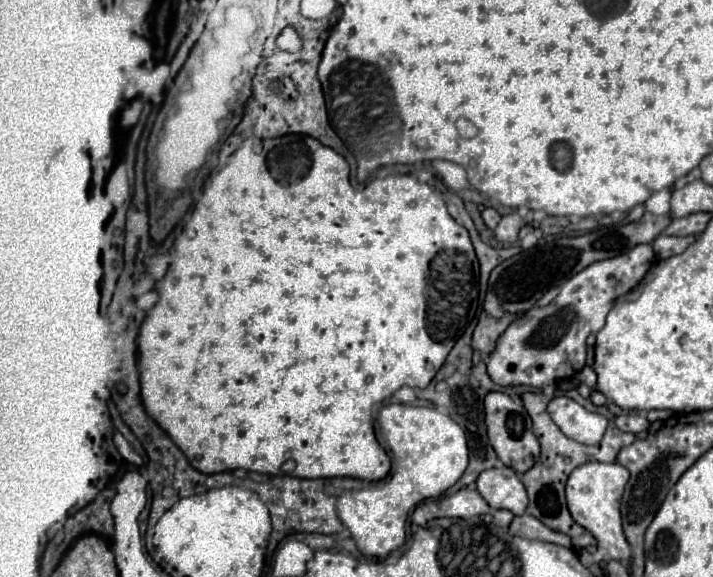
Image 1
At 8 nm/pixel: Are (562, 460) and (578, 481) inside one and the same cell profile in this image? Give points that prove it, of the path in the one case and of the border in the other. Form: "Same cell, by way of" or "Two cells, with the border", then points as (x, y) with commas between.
Two cells, with the border (593, 534), (580, 524), (577, 524), (569, 512), (566, 501), (567, 480), (575, 468), (587, 464), (587, 462), (615, 463), (617, 461)

